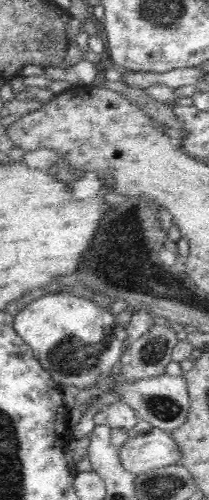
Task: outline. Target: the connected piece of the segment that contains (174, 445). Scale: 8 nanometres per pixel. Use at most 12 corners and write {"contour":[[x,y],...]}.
{"contour":[[155,427],[117,448],[137,474],[182,464],[184,447]]}

